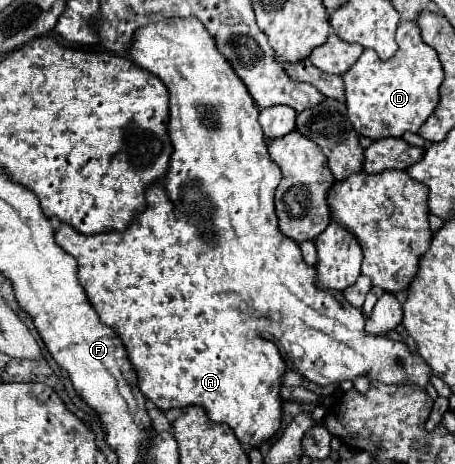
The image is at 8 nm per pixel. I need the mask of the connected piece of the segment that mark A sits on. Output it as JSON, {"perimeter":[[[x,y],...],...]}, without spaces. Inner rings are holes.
{"perimeter":[[[170,17],[170,19],[164,19],[160,23],[150,23],[146,27],[140,27],[134,33],[134,39],[132,39],[126,55],[142,69],[152,71],[170,91],[168,135],[170,135],[174,151],[170,155],[168,173],[160,181],[152,183],[146,189],[146,209],[142,213],[134,215],[134,219],[130,221],[126,231],[104,231],[98,235],[84,235],[66,223],[60,223],[54,237],[56,237],[56,243],[66,253],[70,253],[72,257],[78,259],[78,281],[84,287],[86,297],[88,297],[90,305],[96,309],[100,321],[104,325],[112,327],[116,331],[116,335],[122,339],[126,353],[128,353],[128,361],[132,363],[134,373],[138,377],[138,387],[140,387],[142,395],[148,397],[156,407],[160,407],[164,411],[172,409],[172,407],[188,407],[192,403],[200,405],[206,409],[206,413],[210,413],[212,421],[230,425],[234,435],[242,443],[246,443],[248,447],[258,447],[262,441],[270,439],[280,427],[282,399],[280,399],[278,391],[280,391],[280,377],[286,371],[286,367],[290,367],[292,371],[298,371],[302,377],[306,377],[308,381],[312,381],[320,387],[330,385],[330,383],[340,383],[340,381],[354,381],[360,375],[366,375],[370,383],[380,381],[386,385],[426,387],[430,381],[430,369],[426,369],[426,363],[422,363],[422,359],[416,353],[412,353],[408,349],[408,345],[402,341],[394,341],[390,337],[380,337],[380,335],[368,335],[364,331],[366,319],[362,315],[362,309],[348,303],[342,293],[318,291],[314,287],[314,267],[306,267],[302,253],[300,253],[300,247],[294,245],[294,241],[290,241],[288,237],[284,237],[278,231],[276,213],[274,213],[274,191],[280,183],[280,167],[268,155],[266,141],[264,141],[264,135],[262,135],[262,129],[258,123],[258,107],[256,107],[254,99],[250,97],[248,89],[238,79],[238,75],[232,71],[232,65],[228,63],[228,59],[218,51],[216,39],[206,31],[206,27],[196,17]],[[188,183],[198,185],[200,195],[204,193],[204,197],[202,197],[204,201],[188,201],[192,197],[188,193]]]}

